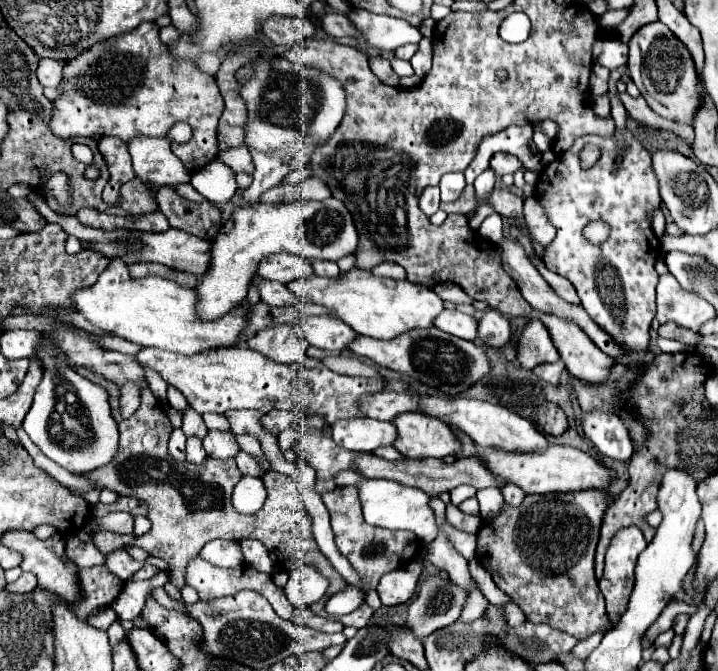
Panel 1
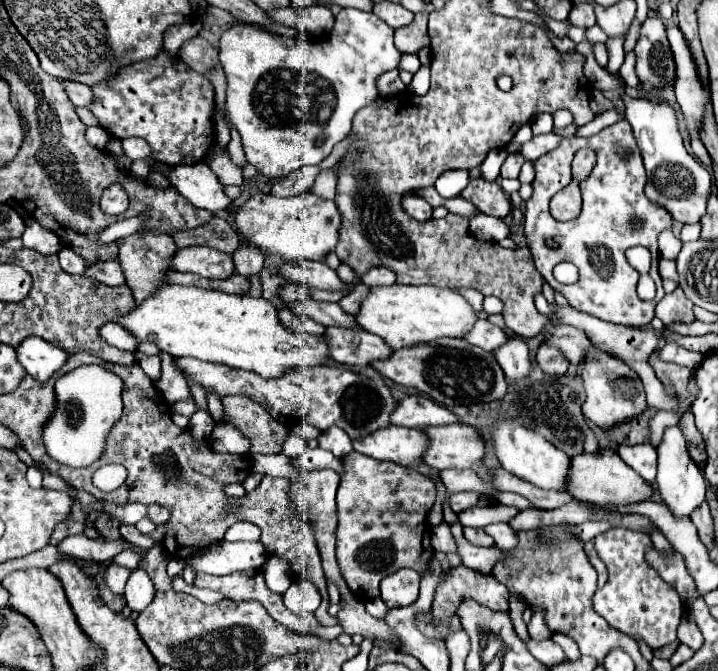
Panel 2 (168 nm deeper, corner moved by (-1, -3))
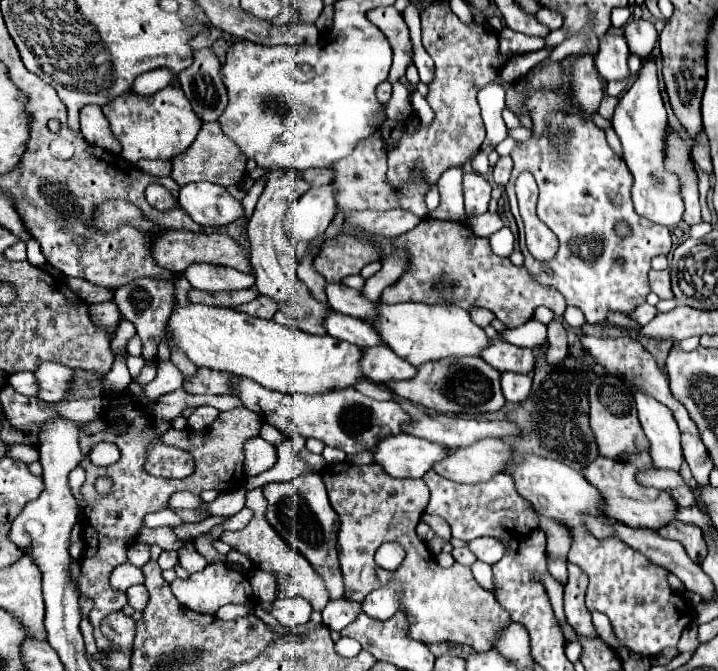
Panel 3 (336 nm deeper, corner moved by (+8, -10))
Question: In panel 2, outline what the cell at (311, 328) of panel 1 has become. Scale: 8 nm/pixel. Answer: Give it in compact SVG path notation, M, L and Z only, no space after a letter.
M327 327L325 337L329 339L331 357L349 367L367 367L371 361L387 359L393 353L393 349L381 337L363 329Z

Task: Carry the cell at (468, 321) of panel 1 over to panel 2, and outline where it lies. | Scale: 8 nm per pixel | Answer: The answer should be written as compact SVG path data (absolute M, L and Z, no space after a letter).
M479 319L475 323L475 327L463 339L471 341L471 345L477 345L485 351L495 351L495 349L499 349L501 345L505 345L509 341L509 335L503 329L499 329L497 325Z

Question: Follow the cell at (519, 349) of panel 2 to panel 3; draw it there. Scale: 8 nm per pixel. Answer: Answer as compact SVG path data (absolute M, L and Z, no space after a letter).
M500 372L502 376L502 392L508 402L522 402L530 394L532 378L528 374L518 372Z

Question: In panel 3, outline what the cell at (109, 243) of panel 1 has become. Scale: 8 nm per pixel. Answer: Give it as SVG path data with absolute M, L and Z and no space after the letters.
M194 262L182 272L192 288L208 292L232 292L254 286L254 276L234 270L230 266L214 266L206 262Z

